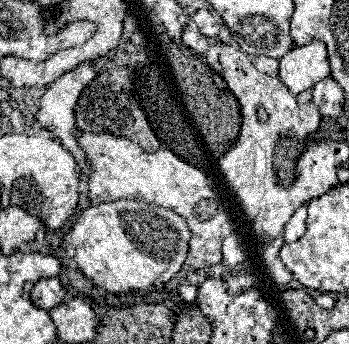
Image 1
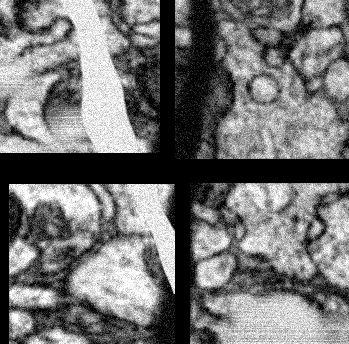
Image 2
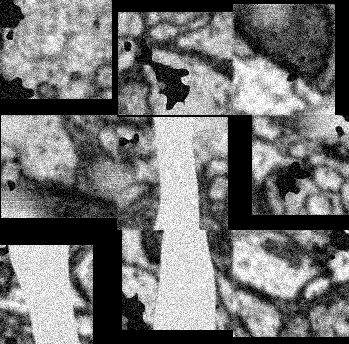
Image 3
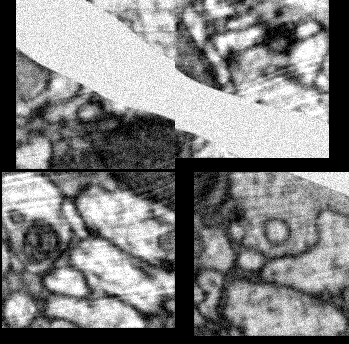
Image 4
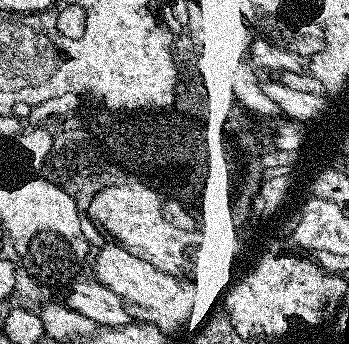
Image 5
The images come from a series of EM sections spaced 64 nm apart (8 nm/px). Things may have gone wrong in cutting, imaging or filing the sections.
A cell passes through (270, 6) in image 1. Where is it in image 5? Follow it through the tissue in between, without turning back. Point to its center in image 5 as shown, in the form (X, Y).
(269, 8)

